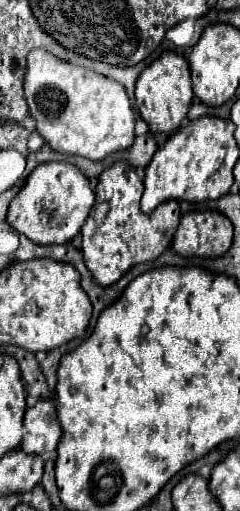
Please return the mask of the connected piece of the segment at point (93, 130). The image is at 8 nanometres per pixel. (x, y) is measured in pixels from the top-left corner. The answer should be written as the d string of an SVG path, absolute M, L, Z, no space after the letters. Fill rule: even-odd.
M34 49L26 57L24 99L36 121L36 131L58 153L82 155L100 161L114 151L128 149L134 141L134 111L124 85L94 73L88 67L54 59L48 51Z

